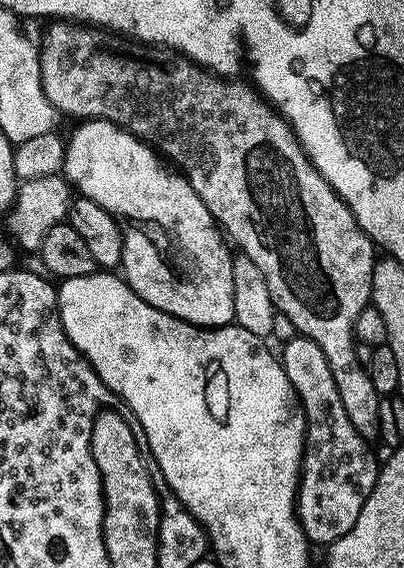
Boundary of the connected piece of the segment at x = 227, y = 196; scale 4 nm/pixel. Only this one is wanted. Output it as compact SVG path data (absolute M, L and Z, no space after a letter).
M55 21L48 27L51 28L44 33L39 47L39 64L45 97L49 97L56 112L60 116L72 115L75 121L107 119L151 144L164 160L178 168L189 185L193 185L197 197L205 201L205 209L209 209L226 238L261 269L276 312L282 318L284 315L298 334L321 345L321 353L325 353L325 361L329 361L329 369L333 369L333 381L337 381L337 393L341 393L341 405L345 405L353 429L357 429L363 439L378 440L381 397L377 389L373 389L367 368L359 363L355 352L355 322L371 303L377 248L360 229L346 201L312 165L286 119L250 82L235 83L239 81L220 77L177 51L124 41L98 27L74 21Z

